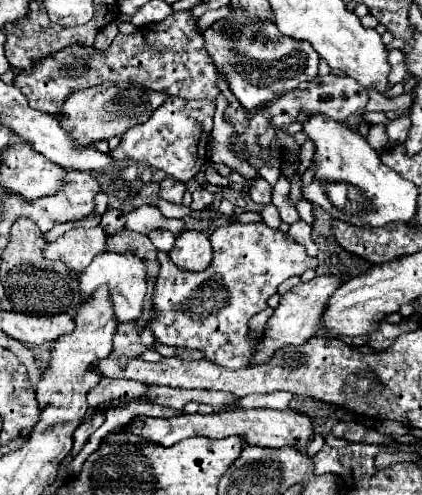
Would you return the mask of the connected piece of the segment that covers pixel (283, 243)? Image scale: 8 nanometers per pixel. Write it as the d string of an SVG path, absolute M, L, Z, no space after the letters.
M231 222L227 226L219 226L209 236L213 246L213 262L203 272L181 270L171 262L167 252L159 252L157 258L161 262L159 276L155 280L155 292L151 296L153 318L147 320L145 328L153 332L153 338L161 344L169 346L187 346L195 350L203 350L207 360L217 362L225 368L243 368L249 366L251 358L257 352L259 340L251 336L249 320L267 308L267 300L277 292L277 286L295 274L303 274L309 266L317 266L317 258L309 256L303 246L287 238L281 230L269 228L265 222L255 224L239 224Z

